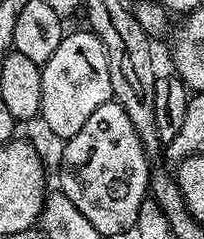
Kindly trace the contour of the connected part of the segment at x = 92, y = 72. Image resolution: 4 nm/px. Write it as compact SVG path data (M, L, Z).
M83 28L75 34L67 33L60 40L60 48L52 52L42 68L42 109L40 122L43 122L59 140L76 136L88 116L100 108L100 104L111 101L112 76L108 68L108 56L104 44L89 29Z

